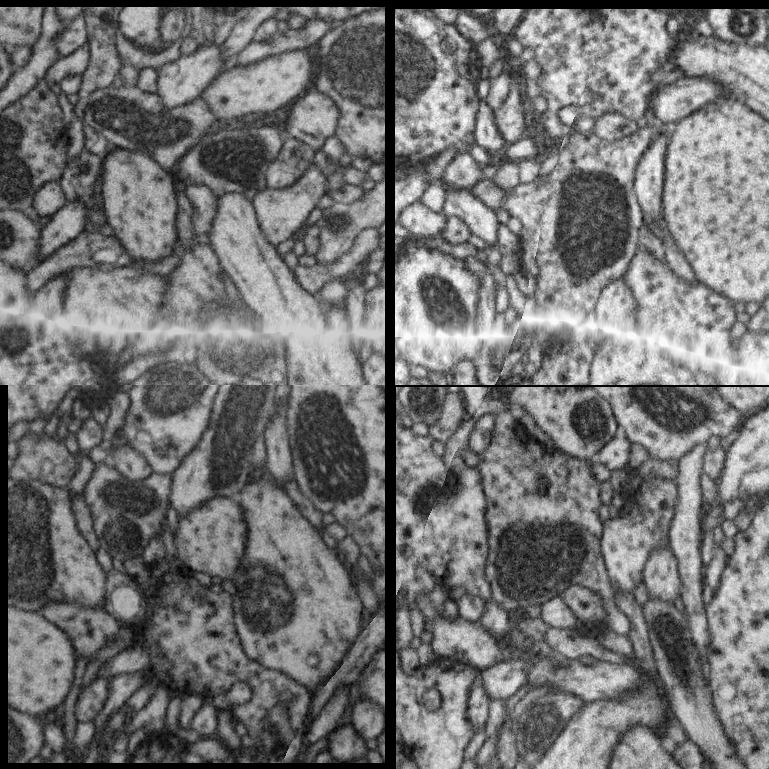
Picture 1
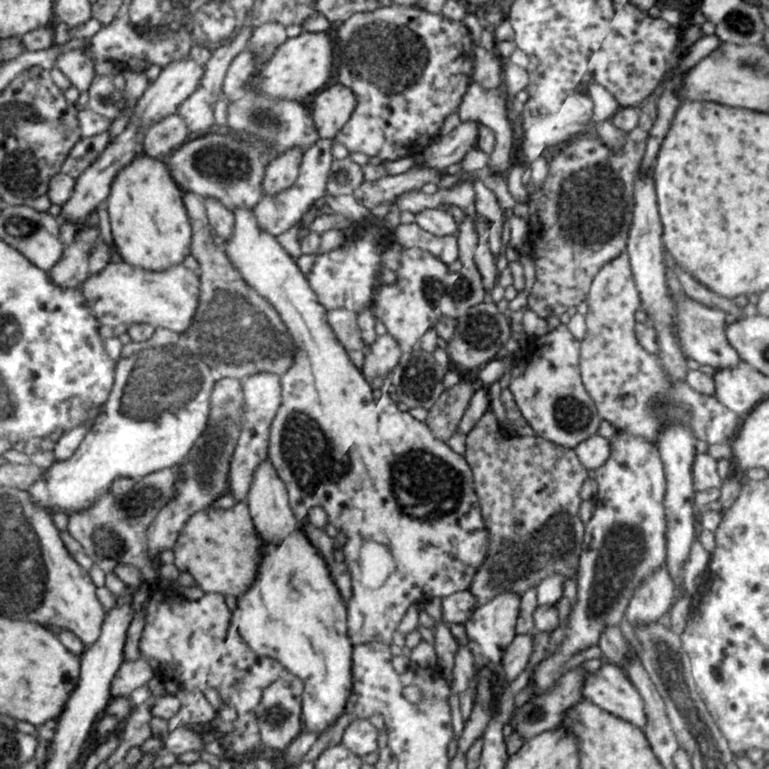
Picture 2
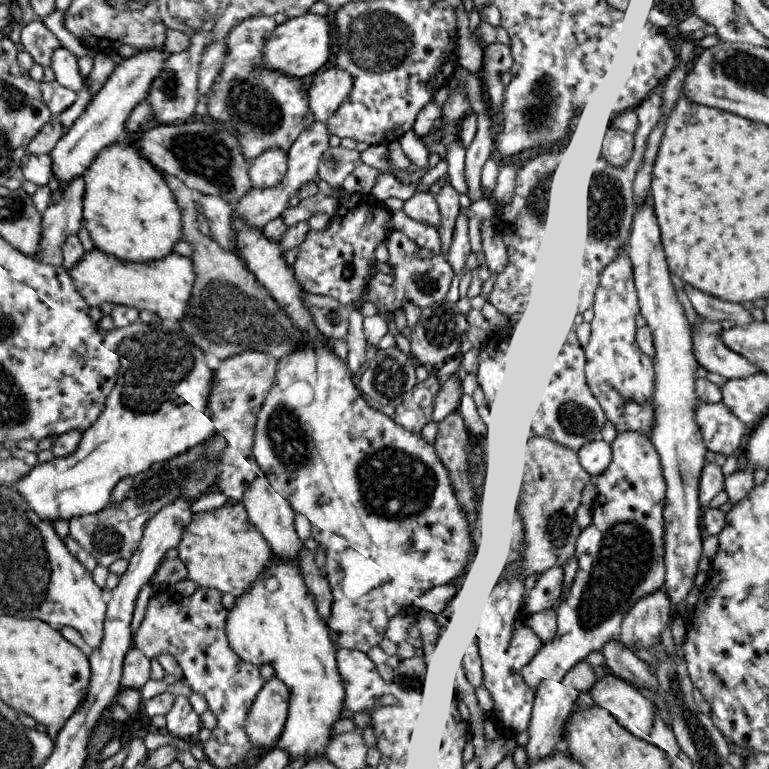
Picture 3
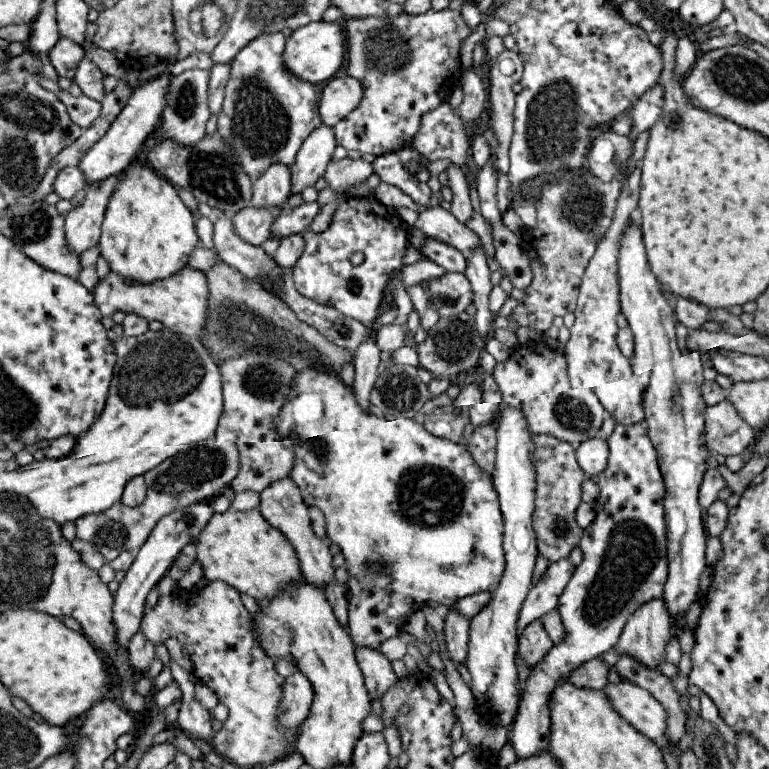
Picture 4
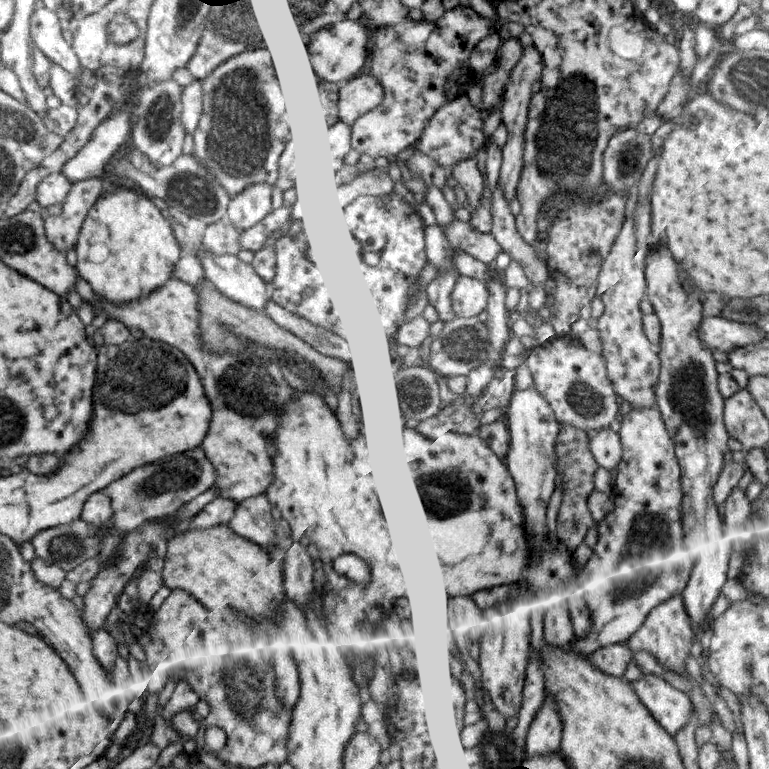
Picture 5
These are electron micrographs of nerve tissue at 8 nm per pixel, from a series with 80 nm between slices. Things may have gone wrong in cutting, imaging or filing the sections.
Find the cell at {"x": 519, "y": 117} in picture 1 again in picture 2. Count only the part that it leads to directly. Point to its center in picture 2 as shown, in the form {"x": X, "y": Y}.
{"x": 478, "y": 106}

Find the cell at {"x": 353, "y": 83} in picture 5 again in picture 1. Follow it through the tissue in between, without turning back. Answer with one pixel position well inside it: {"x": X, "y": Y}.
{"x": 312, "y": 119}

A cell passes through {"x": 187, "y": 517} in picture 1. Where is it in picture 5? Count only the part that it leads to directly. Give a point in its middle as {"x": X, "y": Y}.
{"x": 230, "y": 577}

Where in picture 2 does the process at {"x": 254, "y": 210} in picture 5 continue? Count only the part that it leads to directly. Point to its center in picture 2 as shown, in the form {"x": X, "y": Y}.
{"x": 281, "y": 171}

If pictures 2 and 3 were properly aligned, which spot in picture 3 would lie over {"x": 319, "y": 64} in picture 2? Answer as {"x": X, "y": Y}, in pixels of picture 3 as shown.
{"x": 311, "y": 48}

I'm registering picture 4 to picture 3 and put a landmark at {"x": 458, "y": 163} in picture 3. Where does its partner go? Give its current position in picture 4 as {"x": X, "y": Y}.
{"x": 472, "y": 176}

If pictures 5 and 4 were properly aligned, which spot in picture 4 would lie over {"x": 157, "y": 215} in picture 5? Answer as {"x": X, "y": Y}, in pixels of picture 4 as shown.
{"x": 179, "y": 205}

